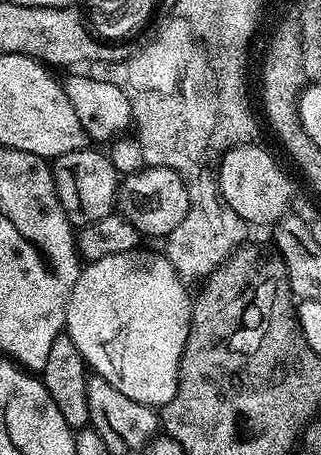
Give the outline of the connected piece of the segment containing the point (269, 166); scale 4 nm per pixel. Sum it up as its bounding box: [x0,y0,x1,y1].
[217,144,291,226]

